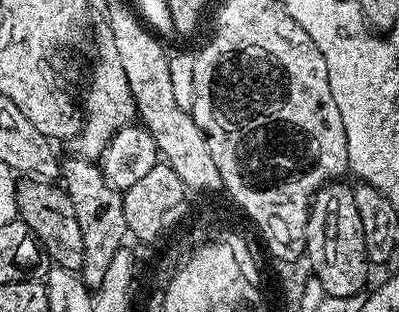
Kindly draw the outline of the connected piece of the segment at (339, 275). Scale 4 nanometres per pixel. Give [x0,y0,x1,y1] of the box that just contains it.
[305,182,371,296]

